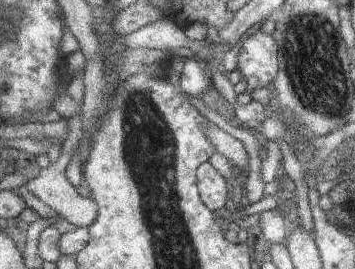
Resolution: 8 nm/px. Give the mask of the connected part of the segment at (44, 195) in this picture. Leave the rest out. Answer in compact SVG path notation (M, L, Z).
M67 141L63 145L63 154L53 159L48 168L40 172L37 178L31 179L27 186L33 193L48 204L49 209L54 209L60 216L64 217L68 222L73 223L78 228L89 228L96 223L100 215L100 205L94 197L84 197L78 193L78 189L74 186L70 179L66 176L66 169L77 151L78 141Z

